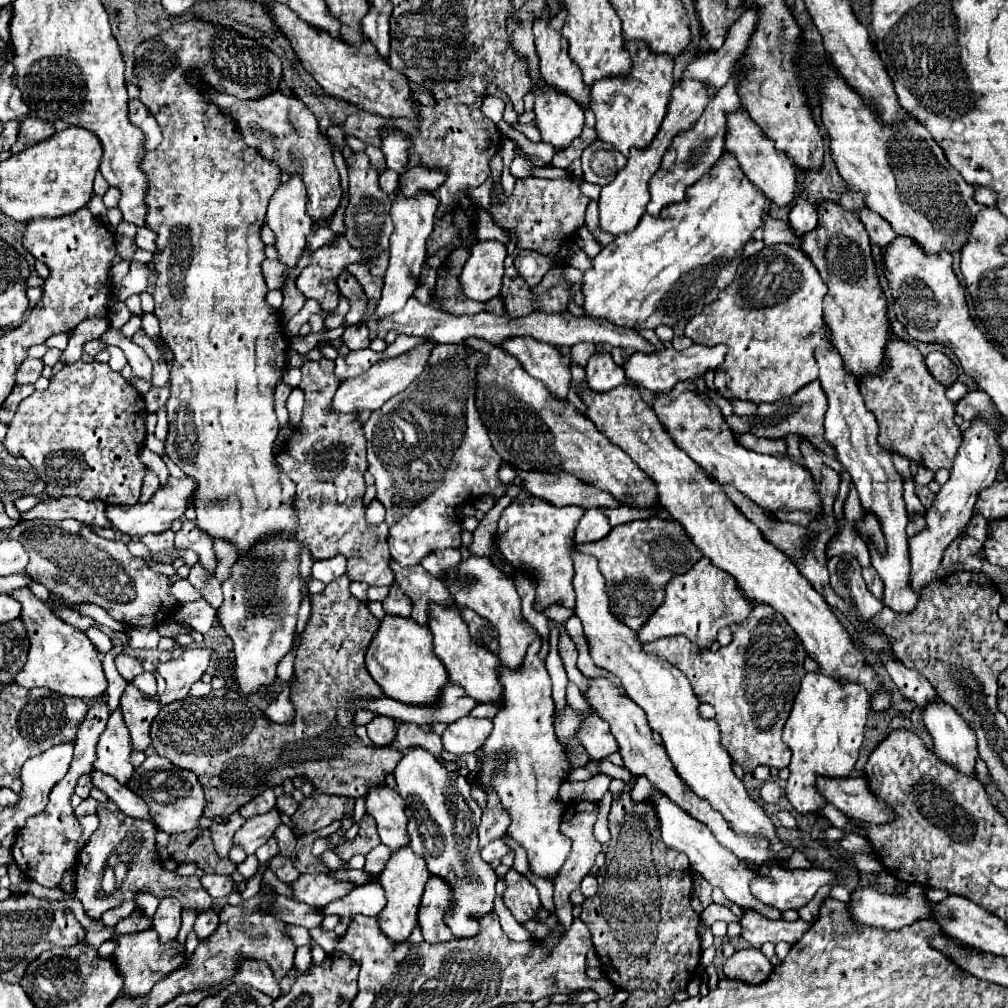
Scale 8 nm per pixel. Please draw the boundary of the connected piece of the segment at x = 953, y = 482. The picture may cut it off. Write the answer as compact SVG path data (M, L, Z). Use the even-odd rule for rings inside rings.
M975 419L973 425L963 433L963 443L959 447L959 453L955 457L955 465L951 469L949 481L941 487L937 493L933 505L927 509L927 529L923 533L909 539L909 557L911 557L911 589L921 597L923 585L927 585L935 571L941 565L941 557L947 549L947 545L961 535L961 531L967 527L969 519L973 517L973 509L977 503L977 497L983 489L987 489L1001 469L1001 457L999 457L999 443L997 443L999 431L987 427L981 419Z

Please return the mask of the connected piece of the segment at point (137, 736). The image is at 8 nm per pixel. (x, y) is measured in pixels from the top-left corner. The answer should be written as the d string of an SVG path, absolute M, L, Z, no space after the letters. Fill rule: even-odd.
M127 681L127 687L121 695L121 709L123 709L125 723L131 731L133 749L145 751L151 745L149 725L155 719L155 715L159 713L157 703L145 699L143 693L131 681Z

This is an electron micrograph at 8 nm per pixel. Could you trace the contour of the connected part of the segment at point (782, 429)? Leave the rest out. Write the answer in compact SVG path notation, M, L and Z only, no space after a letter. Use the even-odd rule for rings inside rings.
M813 381L809 385L805 385L803 389L799 389L795 395L779 399L775 403L761 403L755 415L729 415L727 417L727 425L731 427L733 433L745 433L751 431L757 437L771 437L771 439L779 439L785 437L787 433L799 433L803 437L807 437L817 449L825 451L829 457L833 457L833 449L823 441L823 417L827 411L827 399L825 393L819 385L819 381Z

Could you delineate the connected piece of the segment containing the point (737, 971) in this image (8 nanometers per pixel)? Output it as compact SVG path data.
M739 949L733 957L725 959L723 973L729 979L739 979L749 985L759 985L771 975L771 961L761 953L761 949Z

